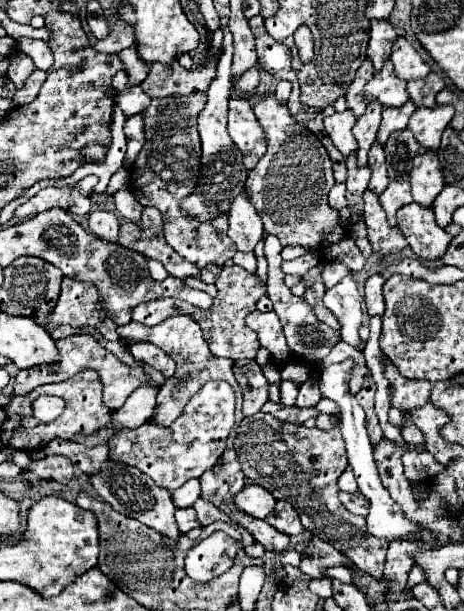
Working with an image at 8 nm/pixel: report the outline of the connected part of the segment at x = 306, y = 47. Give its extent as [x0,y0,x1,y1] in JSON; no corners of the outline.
[294,26,312,62]

